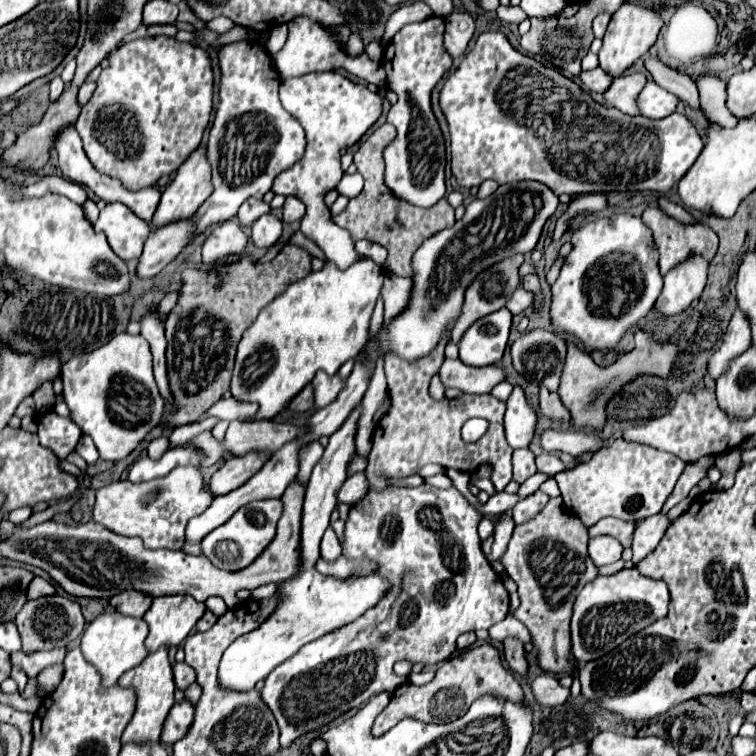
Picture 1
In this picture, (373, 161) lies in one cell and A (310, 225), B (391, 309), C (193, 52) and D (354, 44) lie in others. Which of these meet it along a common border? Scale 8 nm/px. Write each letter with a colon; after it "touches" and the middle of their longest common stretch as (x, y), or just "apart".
A: touches (349, 234)
B: touches (403, 276)
C: apart
D: apart

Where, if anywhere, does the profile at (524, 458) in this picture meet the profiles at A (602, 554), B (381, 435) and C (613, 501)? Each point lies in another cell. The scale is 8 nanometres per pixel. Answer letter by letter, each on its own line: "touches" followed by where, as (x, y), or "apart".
A: apart
B: touches (512, 464)
C: apart

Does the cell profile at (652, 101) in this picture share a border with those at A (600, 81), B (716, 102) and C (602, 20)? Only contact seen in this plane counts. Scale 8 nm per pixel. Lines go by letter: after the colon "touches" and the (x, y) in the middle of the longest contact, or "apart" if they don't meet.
A: apart
B: apart
C: apart

